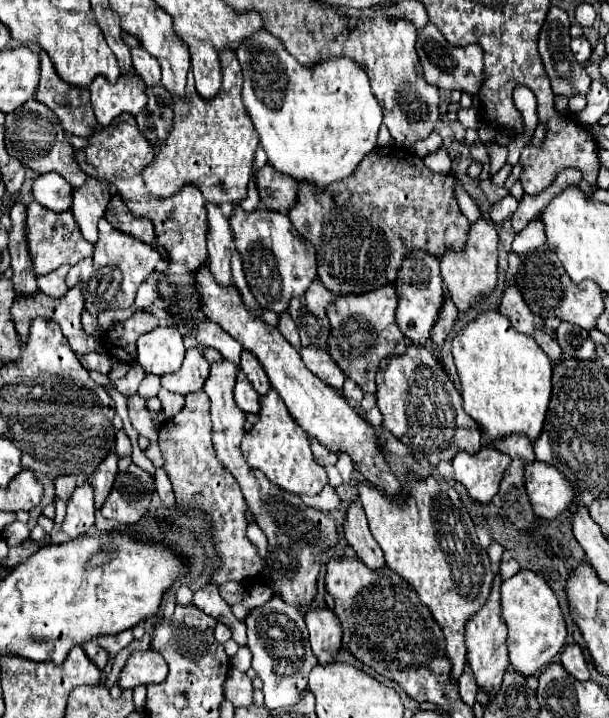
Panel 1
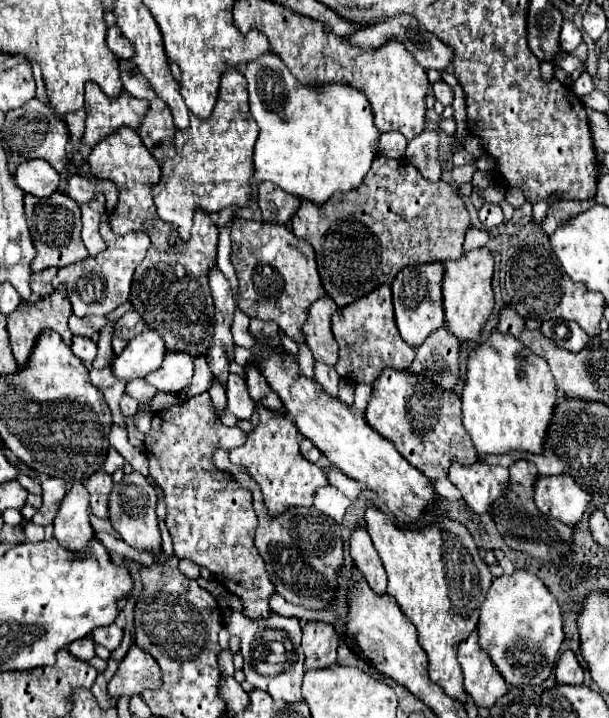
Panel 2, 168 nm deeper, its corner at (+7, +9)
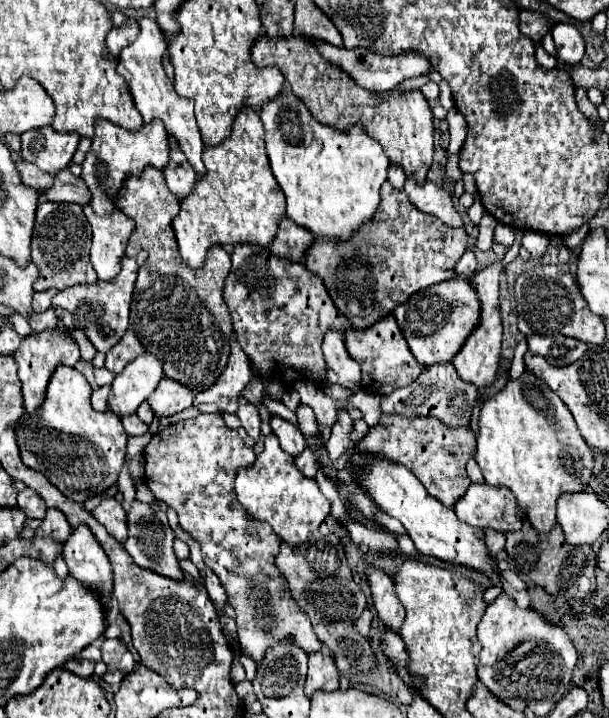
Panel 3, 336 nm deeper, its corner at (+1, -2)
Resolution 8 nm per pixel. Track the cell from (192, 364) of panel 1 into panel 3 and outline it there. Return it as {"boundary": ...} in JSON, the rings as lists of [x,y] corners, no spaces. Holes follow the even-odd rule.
{"boundary":[[[162,377],[156,391],[148,397],[148,403],[158,417],[168,417],[188,409],[192,405],[192,399],[194,391],[190,387],[184,387],[174,379]]]}

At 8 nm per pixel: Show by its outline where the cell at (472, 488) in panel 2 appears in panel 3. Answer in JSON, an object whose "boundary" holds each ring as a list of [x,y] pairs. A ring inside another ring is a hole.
{"boundary":[[[470,485],[468,491],[454,505],[456,515],[472,527],[492,527],[508,533],[522,527],[522,513],[514,493],[508,487]]]}

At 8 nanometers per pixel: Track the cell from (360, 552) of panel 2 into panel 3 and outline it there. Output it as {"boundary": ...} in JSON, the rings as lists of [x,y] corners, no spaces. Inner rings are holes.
{"boundary":[[[366,565],[366,577],[368,577],[370,589],[372,589],[374,607],[376,607],[376,613],[380,617],[380,621],[386,627],[398,631],[400,625],[402,625],[404,607],[402,607],[400,599],[396,597],[394,581],[374,565]]]}

